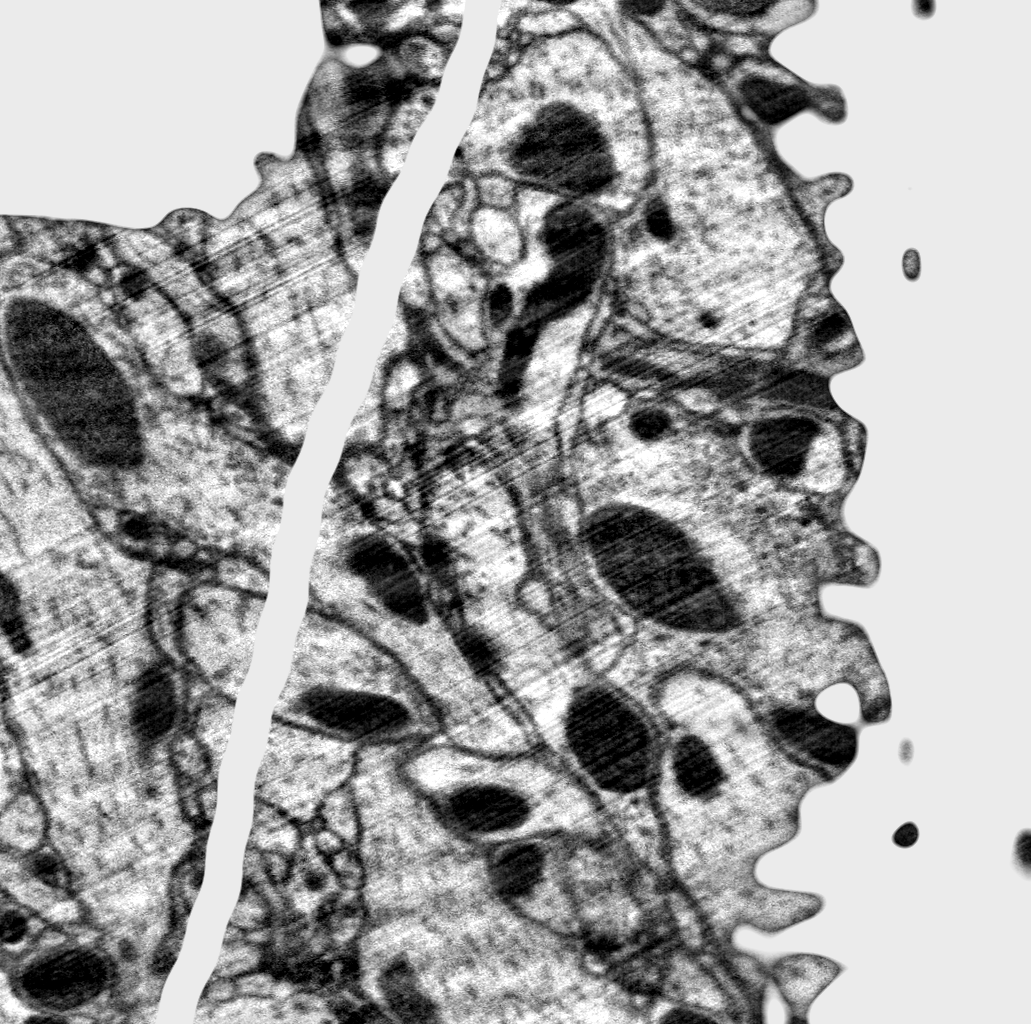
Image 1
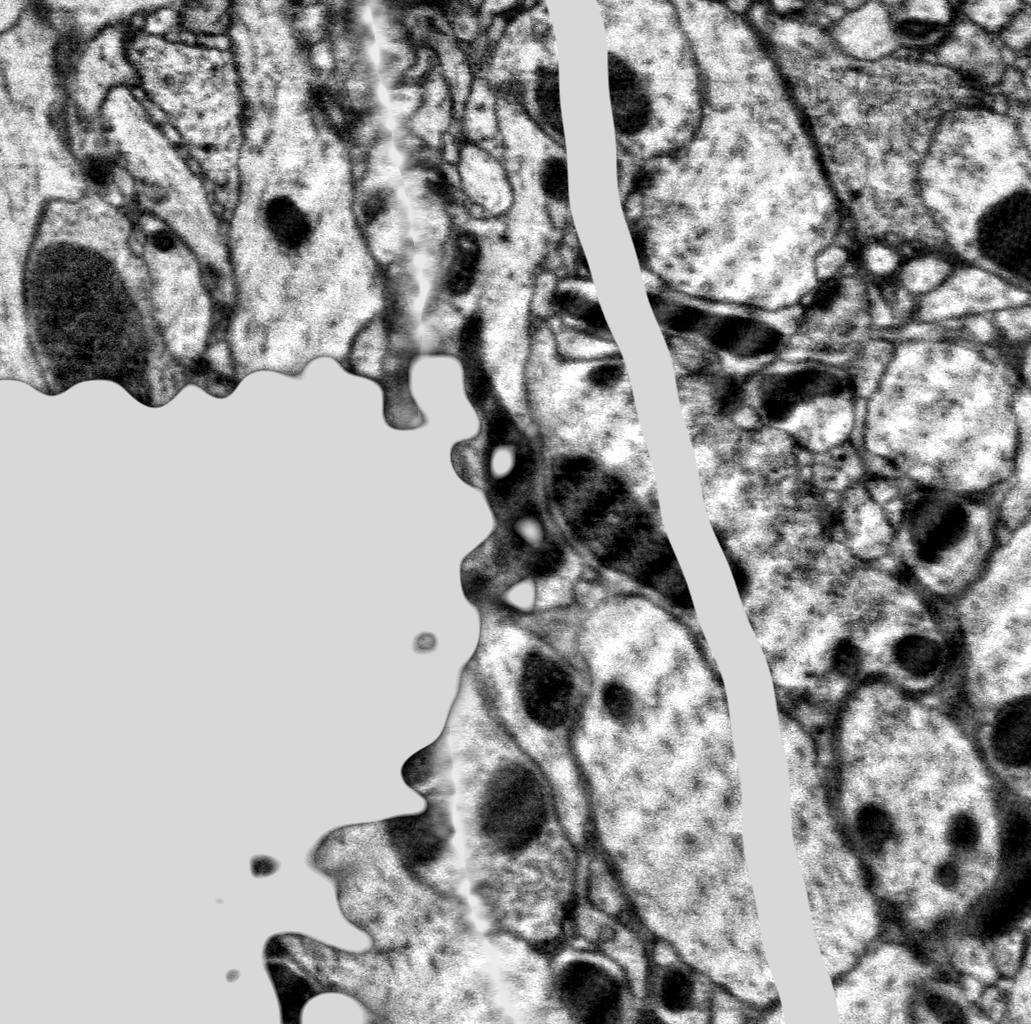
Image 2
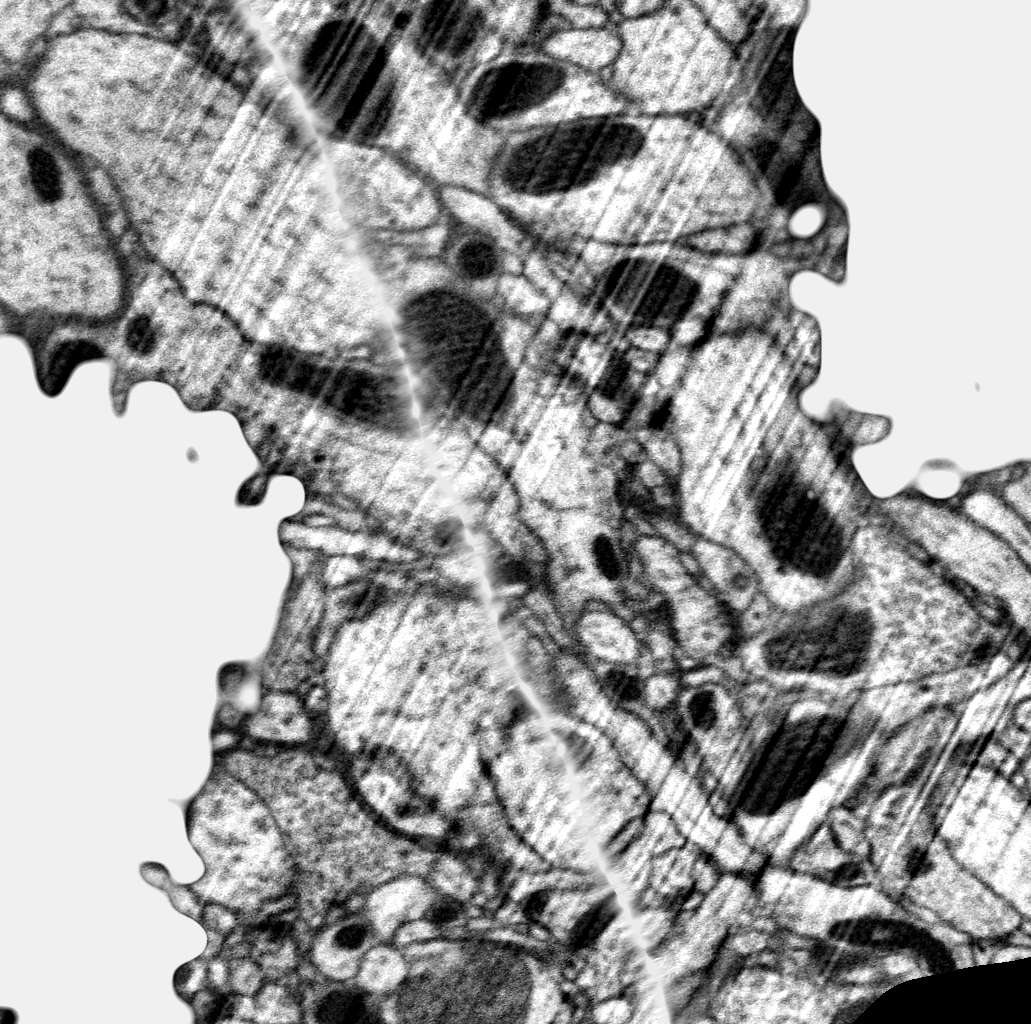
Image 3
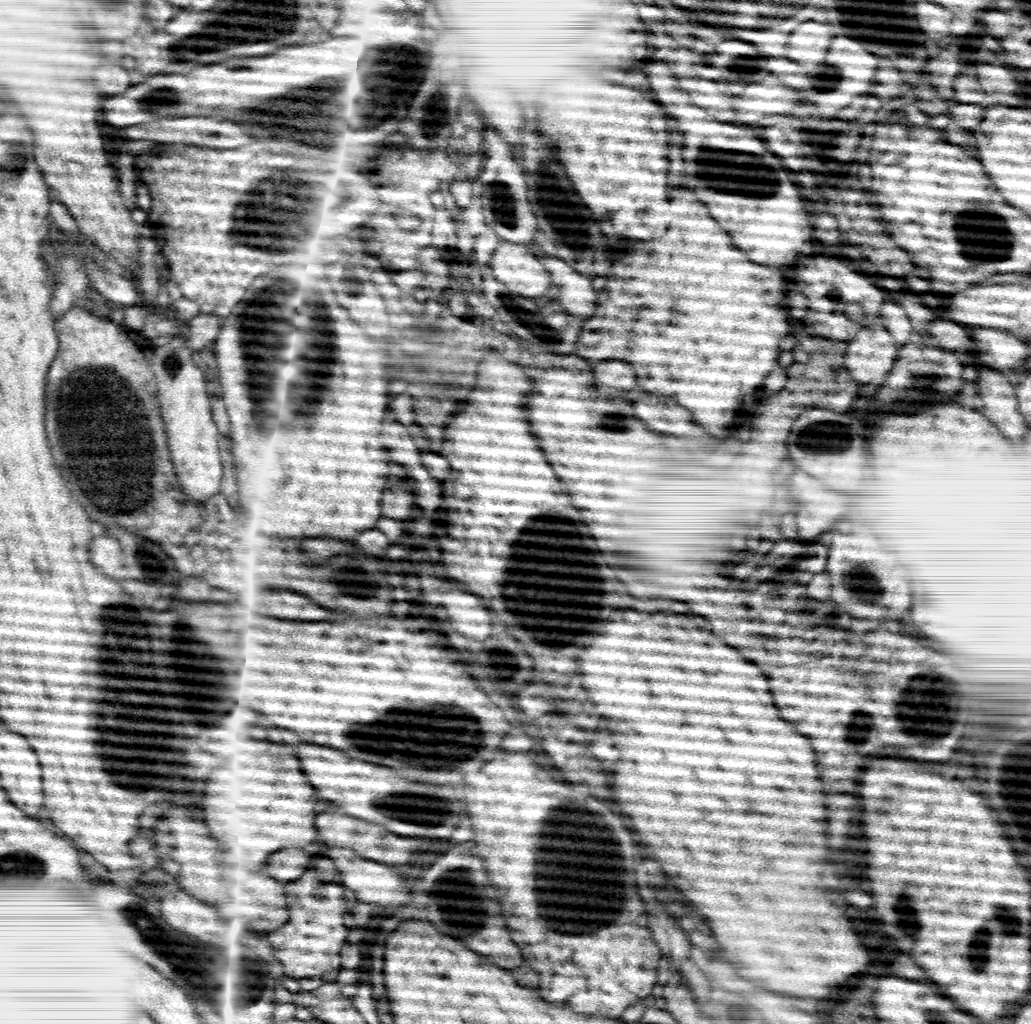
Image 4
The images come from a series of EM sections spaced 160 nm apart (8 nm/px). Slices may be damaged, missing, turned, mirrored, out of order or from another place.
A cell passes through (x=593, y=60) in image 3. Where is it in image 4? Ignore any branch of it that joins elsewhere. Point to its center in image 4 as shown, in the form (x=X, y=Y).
(x=376, y=843)

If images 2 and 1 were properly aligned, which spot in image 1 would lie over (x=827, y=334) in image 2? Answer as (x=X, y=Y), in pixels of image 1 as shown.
(x=820, y=385)

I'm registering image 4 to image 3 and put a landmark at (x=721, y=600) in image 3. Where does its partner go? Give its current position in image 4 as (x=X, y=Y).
(x=384, y=253)

